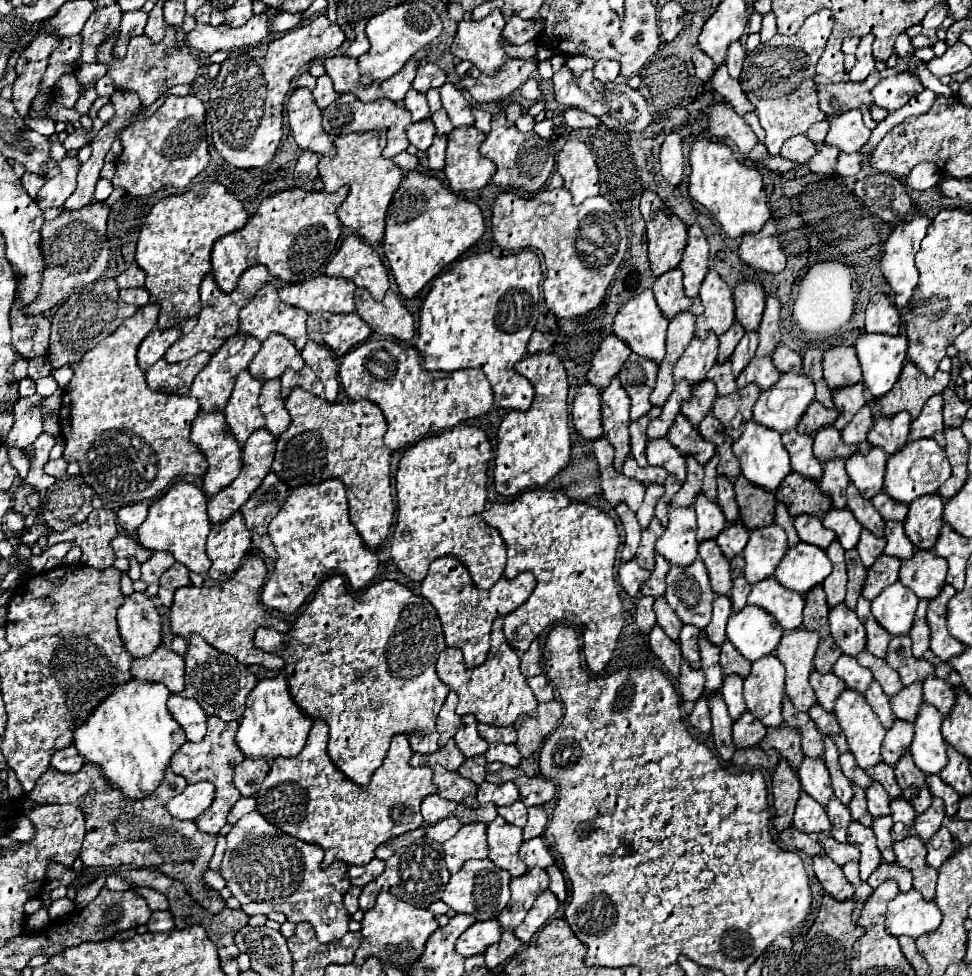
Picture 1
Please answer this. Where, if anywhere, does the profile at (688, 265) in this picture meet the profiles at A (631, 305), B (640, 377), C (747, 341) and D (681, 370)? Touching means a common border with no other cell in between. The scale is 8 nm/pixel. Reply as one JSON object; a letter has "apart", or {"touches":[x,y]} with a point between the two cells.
{"A":"apart","B":"apart","C":"apart","D":"apart"}

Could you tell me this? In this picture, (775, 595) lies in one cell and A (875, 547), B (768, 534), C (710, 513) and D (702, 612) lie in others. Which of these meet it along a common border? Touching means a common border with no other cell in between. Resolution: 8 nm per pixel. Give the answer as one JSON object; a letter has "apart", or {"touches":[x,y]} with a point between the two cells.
{"A":"apart","B":{"touches":[762,580]},"C":"apart","D":"apart"}

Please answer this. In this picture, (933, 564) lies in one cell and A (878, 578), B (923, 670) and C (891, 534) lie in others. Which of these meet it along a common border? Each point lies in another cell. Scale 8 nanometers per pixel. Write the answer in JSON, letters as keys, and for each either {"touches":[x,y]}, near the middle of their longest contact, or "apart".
{"A":{"touches":[898,570]},"B":"apart","C":{"touches":[911,557]}}

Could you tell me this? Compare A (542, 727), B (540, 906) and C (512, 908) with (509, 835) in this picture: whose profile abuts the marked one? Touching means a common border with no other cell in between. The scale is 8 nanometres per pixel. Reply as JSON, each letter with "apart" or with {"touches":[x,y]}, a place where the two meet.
{"A":"apart","B":"apart","C":{"touches":[521,875]}}

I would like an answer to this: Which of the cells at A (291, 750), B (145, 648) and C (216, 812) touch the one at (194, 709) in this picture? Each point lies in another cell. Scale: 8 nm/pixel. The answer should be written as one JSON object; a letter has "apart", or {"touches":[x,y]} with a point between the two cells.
{"A":"apart","B":"apart","C":{"touches":[204,736]}}

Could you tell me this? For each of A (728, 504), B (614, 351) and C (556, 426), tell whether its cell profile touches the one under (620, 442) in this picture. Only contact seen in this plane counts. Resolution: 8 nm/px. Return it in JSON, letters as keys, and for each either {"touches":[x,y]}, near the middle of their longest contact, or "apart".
{"A":"apart","B":{"touches":[610,383]},"C":"apart"}

